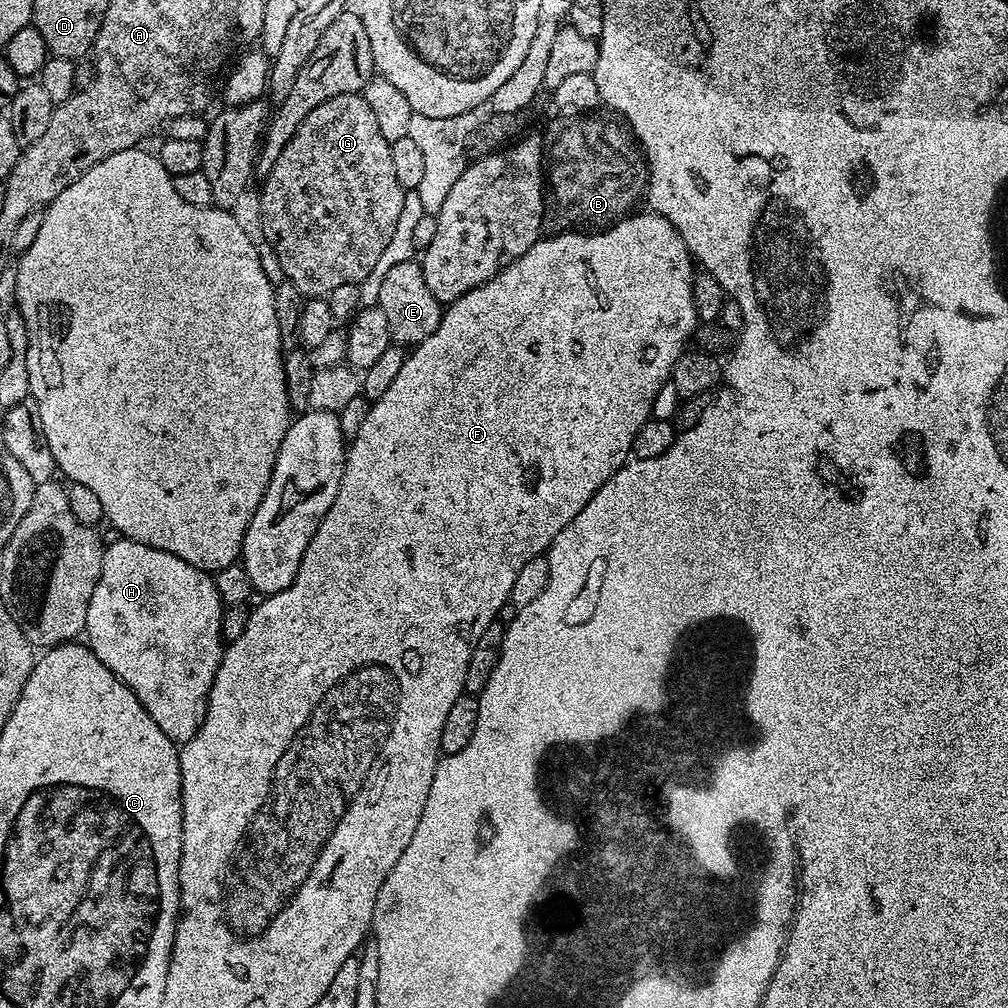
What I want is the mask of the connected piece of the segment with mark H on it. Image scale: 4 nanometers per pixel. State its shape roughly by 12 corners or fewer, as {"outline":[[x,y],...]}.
{"outline":[[116,538],[88,647],[177,745],[226,647],[215,579]]}

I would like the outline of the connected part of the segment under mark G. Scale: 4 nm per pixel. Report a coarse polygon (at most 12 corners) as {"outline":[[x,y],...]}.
{"outline":[[364,95],[306,114],[263,177],[301,296],[359,285],[406,189]]}

